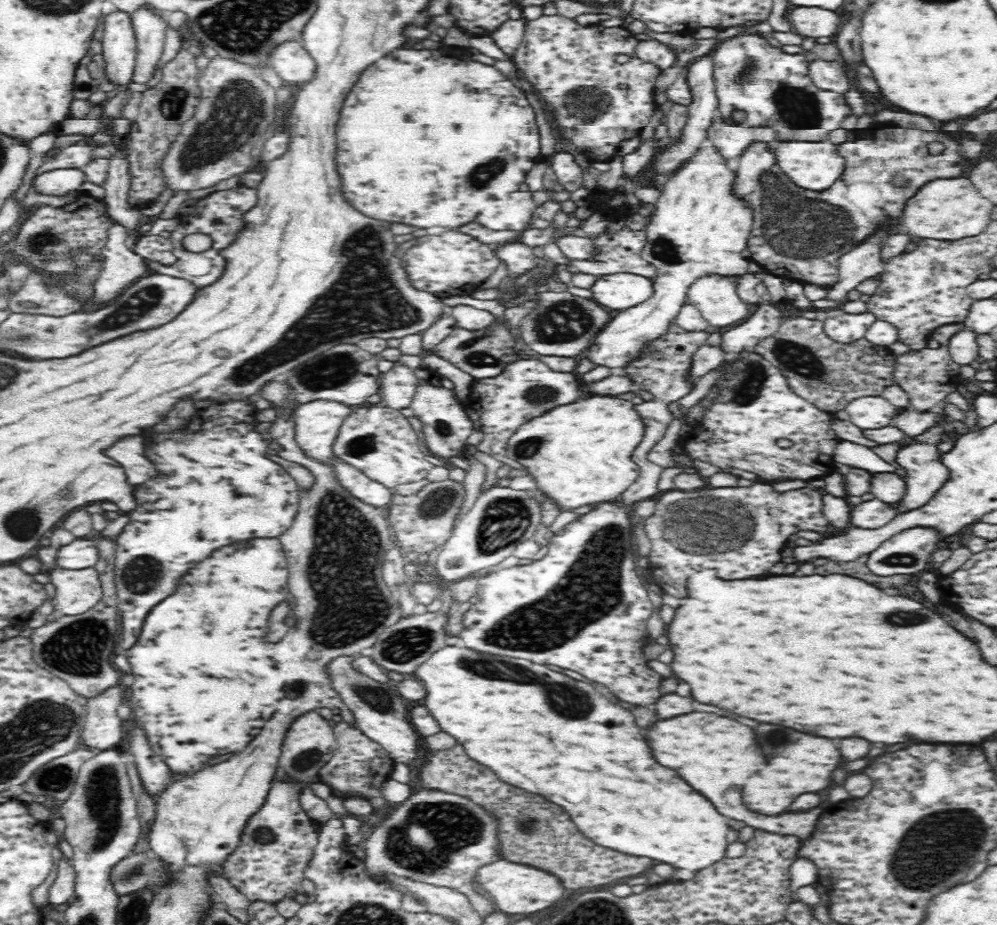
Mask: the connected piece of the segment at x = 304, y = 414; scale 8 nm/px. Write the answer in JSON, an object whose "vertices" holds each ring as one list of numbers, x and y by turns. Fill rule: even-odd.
{"vertices":[[329,400,300,404,293,410,294,440,303,455,313,462,334,466,333,440,351,407]]}

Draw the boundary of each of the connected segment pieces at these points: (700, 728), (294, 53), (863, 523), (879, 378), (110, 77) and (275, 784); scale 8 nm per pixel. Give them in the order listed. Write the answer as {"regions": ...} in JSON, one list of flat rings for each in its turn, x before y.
{"regions":[[[690,712,684,716,674,716,668,720,656,720,652,726,642,730,652,756,658,764,672,768,688,780,698,792,708,796,720,808,720,814,730,816,734,820,744,820,748,826,758,830,766,830,772,834,794,836,798,841,807,840,812,835,812,828,822,812,822,808,814,808,808,812,784,812,778,816,762,816,748,812,740,804,740,784,760,768,760,752,752,748,752,734,748,726,742,726,728,718,718,718,708,712]],[[287,40,268,54,267,66,286,83,296,86,302,81,312,79,315,69,312,57,305,51,300,40]],[[871,499,857,504,850,511,850,522,856,528,875,529,888,524,894,518,894,506]],[[792,318,784,320,774,336,761,340,750,348,755,354,768,360,787,380,789,390,806,402,813,404,824,413,836,413,843,409,845,404,856,397,864,395,878,395,886,386,895,384,893,379,894,361,896,356,886,346,871,345,866,339,858,339,844,344,836,342,827,336,824,324,818,320,806,318]],[[114,10,104,17,104,36,101,55,104,61,104,76,114,87,130,84,136,56,136,37,130,14]],[[272,780,268,796,264,800,264,804,248,817,245,825,242,827,240,834,240,844,234,847,221,862,219,870,230,884,236,887,238,892,241,892,248,898,249,902,264,901,264,902,280,902,286,895,301,891,301,882,304,880,304,869,309,863,311,856,314,854,316,846,319,844,321,832,321,822,315,821,311,816,301,808,299,792,295,782,292,780]]]}

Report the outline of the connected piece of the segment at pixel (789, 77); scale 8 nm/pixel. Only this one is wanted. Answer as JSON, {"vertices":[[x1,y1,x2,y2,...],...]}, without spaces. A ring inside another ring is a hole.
{"vertices":[[742,33,720,41,712,52,713,76,716,96,719,98,717,114,744,127,767,126,776,130,781,142,826,141,831,130,840,128,846,116,852,114,852,105,843,94,820,90,808,76,808,54,788,54,782,48,770,45,768,36,760,33]]}

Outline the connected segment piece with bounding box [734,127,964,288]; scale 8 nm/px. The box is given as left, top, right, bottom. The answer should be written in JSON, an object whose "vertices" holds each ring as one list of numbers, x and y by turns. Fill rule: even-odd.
{"vertices":[[888,127,876,130,876,134,870,134,872,142,843,142,837,145,837,154,846,162,844,172,832,183,830,188,822,192,814,192,804,188,798,188,777,165,774,152,770,150,767,142,752,141,739,156,736,170,736,182,740,180,740,186,734,186,734,192,740,188,738,196,748,196,748,202,754,207,754,232,747,242,747,249,752,252,750,260,760,265,765,272,779,276,782,279,794,280,802,284,816,284,829,287,838,282,839,266,838,257,852,248,882,223,888,223,892,227,892,233,904,232,899,222,904,200,920,188,920,184,940,178,940,176,964,176,962,170,962,156,960,156,960,144,950,140,948,134,942,132,922,132,914,128],[940,142,944,144,942,154,930,154,928,144]]}

